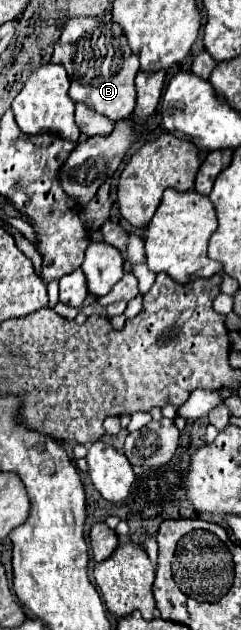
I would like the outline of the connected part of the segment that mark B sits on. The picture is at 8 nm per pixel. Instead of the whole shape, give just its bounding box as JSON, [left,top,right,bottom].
[51,16,139,120]

